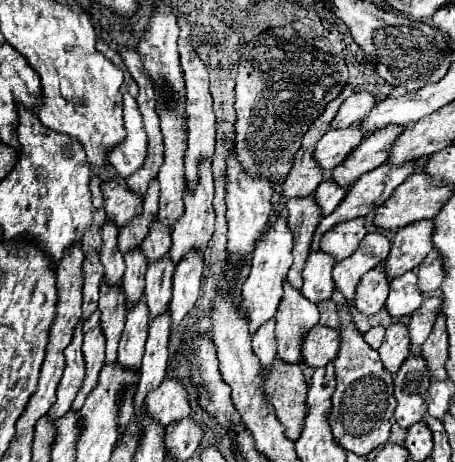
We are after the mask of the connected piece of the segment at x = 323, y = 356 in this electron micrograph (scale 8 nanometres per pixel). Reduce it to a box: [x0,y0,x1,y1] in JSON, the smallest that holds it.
[302,324,340,368]

